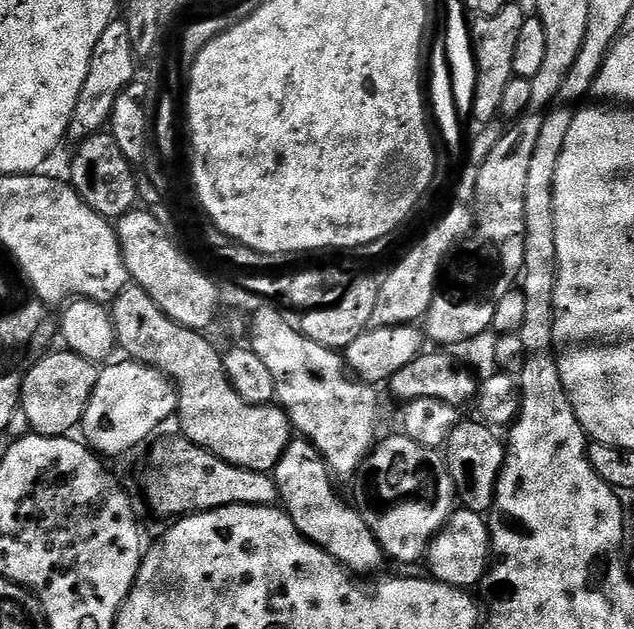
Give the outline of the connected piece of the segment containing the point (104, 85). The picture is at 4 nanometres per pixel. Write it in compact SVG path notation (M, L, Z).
M116 18L105 28L105 33L101 34L100 41L94 47L93 57L90 58L89 71L81 88L80 97L77 98L70 128L67 131L71 142L80 144L102 131L110 123L113 106L116 105L121 90L134 83L136 79L135 63L137 57L132 50L132 43L129 42L126 21Z

